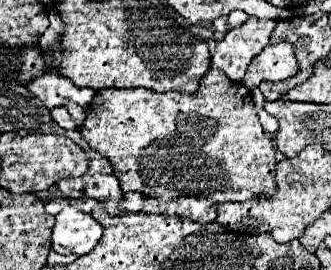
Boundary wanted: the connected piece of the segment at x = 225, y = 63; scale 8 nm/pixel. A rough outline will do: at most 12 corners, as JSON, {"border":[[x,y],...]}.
{"border":[[251,16],[217,44],[211,66],[241,82],[273,20]]}

